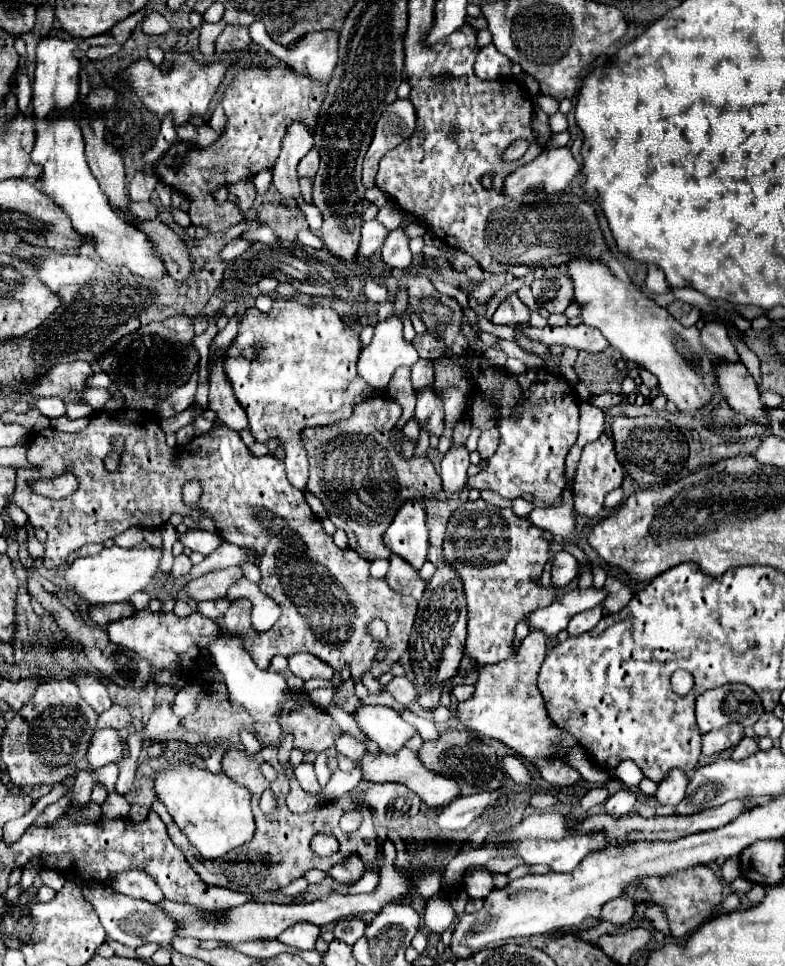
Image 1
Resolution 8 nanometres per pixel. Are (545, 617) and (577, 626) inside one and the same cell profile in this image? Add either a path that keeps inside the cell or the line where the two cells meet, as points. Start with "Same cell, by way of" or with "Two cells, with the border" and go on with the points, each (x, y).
Two cells, with the border (567, 629), (570, 620), (576, 614), (579, 614), (580, 612), (585, 612), (586, 610), (591, 610), (592, 608), (595, 608), (598, 605), (602, 605)

